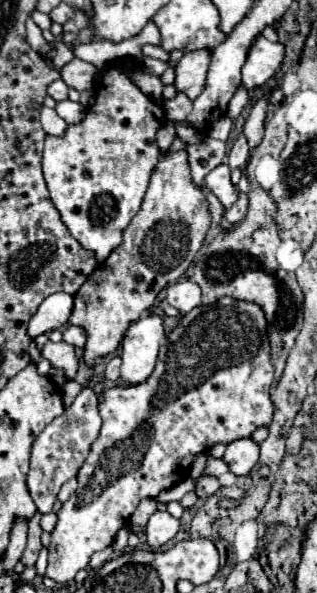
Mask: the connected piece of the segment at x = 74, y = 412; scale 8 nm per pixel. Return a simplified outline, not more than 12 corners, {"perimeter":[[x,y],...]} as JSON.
{"perimeter":[[85,387],[35,439],[27,487],[41,515],[101,429]]}

